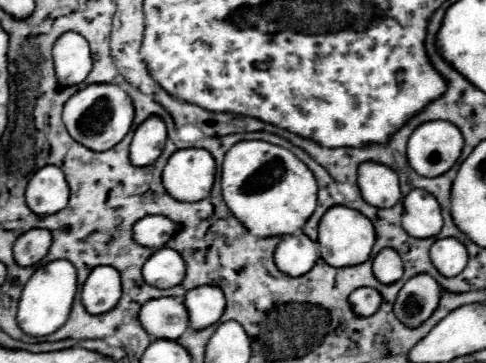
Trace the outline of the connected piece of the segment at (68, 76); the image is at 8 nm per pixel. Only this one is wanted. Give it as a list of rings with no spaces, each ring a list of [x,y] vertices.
[[[64,33],[54,45],[54,67],[62,85],[82,83],[92,69],[92,53],[88,41],[80,33]]]

